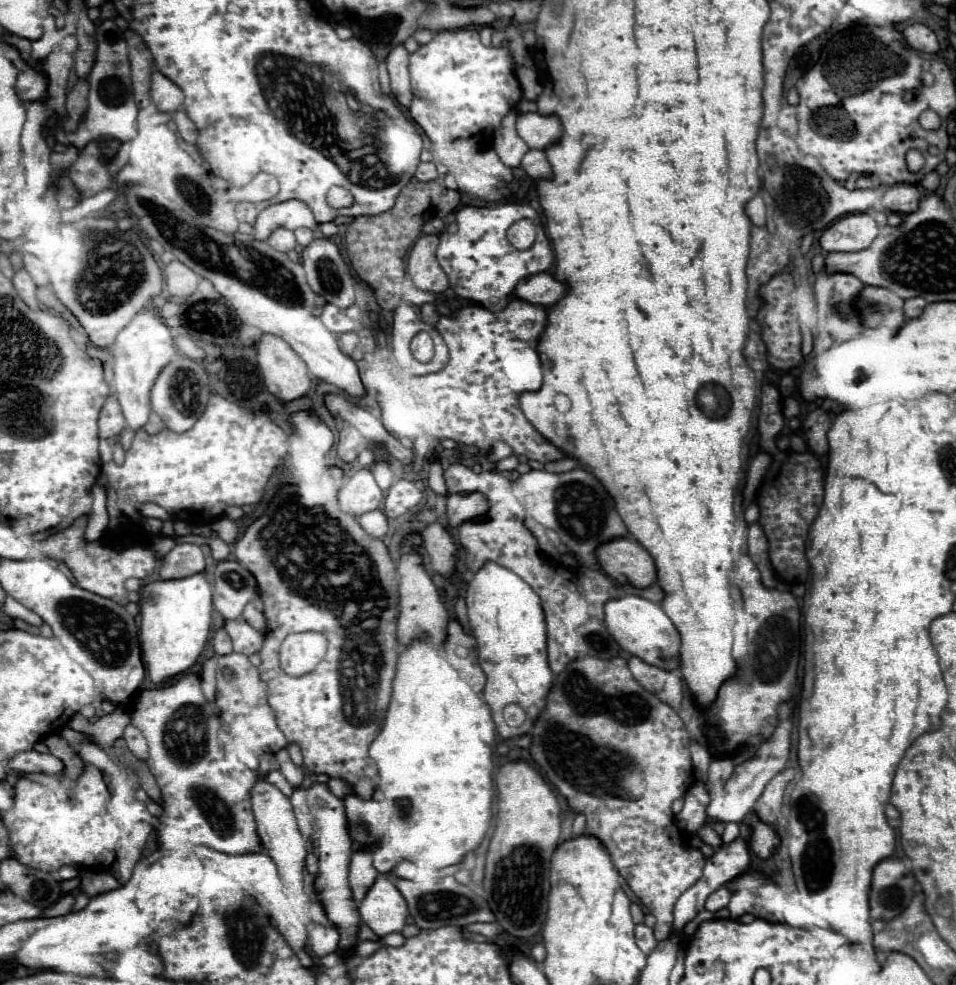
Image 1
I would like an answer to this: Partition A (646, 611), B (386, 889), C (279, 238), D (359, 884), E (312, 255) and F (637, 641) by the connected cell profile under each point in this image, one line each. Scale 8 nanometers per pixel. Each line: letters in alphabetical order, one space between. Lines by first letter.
A F
B
C
D
E

